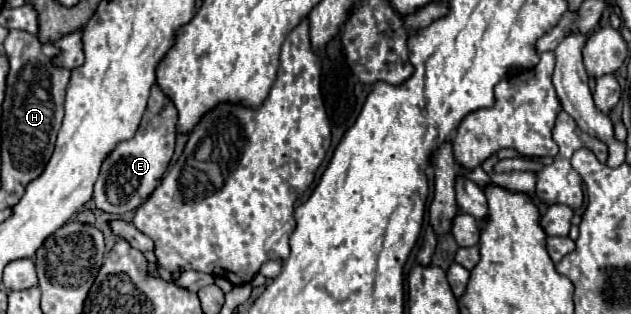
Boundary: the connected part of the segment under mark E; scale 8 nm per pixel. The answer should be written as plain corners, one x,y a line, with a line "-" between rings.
153,86
147,112
143,114
137,134
131,140
117,144
117,148
105,158
101,166
101,174
99,180
95,182
95,194
93,194
97,208
109,214
125,214
139,208
153,194
153,190
161,184
161,178
173,156
177,138
175,118
177,110
167,102
163,92
157,86

